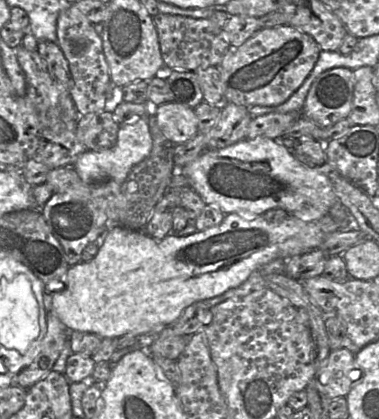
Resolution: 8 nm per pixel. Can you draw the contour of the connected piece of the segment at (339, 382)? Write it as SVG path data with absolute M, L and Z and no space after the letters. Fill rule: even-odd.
M345 348L331 350L316 371L317 387L329 400L346 397L362 377L354 357L355 354Z

